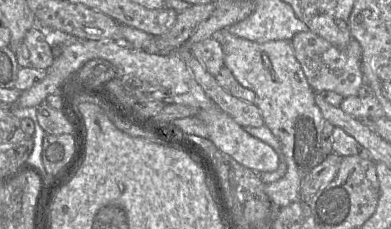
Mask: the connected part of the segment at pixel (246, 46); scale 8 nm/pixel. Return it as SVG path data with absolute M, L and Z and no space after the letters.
M227 28L217 34L217 39L224 52L224 66L243 87L256 94L256 106L261 111L264 125L278 139L285 156L285 176L278 181L265 184L265 193L276 209L299 201L302 181L326 157L321 145L325 119L315 103L316 92L310 86L294 55L292 42L276 40L257 43L234 36Z

